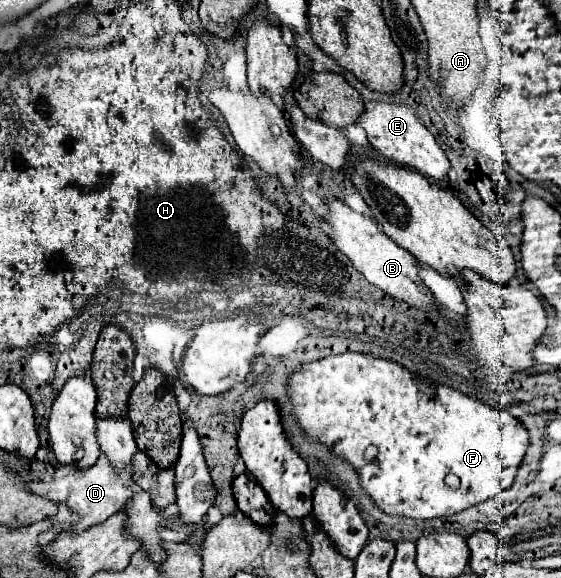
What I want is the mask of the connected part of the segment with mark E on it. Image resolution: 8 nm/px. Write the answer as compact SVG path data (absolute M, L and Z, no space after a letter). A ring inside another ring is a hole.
M372 102L370 108L366 108L362 112L362 116L358 118L358 124L366 130L368 142L388 160L408 166L412 170L418 170L420 174L424 174L432 180L446 178L450 162L448 162L444 150L438 146L436 138L420 122L418 114L412 106L390 104L390 102Z

